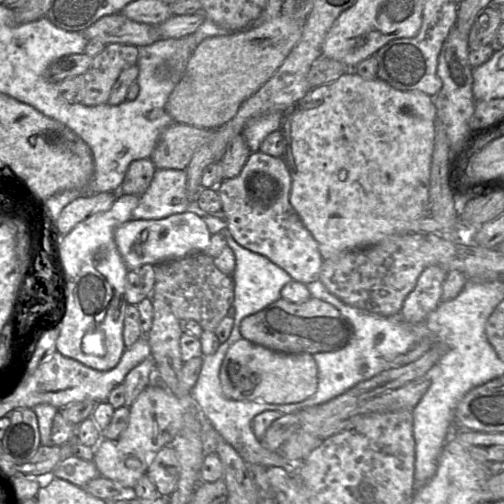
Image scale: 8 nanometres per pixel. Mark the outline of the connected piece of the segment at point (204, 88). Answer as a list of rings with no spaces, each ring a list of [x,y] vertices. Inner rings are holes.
[[[278,15],[262,24],[203,40],[171,92],[165,111],[174,123],[214,130],[236,114],[241,104],[265,84],[302,36],[305,21]]]

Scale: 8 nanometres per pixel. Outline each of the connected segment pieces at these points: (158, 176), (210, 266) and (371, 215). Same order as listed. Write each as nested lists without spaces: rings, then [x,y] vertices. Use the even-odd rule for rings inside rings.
[[[156,169],[152,181],[141,195],[131,220],[158,220],[194,208],[187,193],[187,172]]]
[[[206,252],[168,260],[155,265],[155,285],[151,297],[164,299],[182,322],[195,320],[203,330],[214,331],[227,316],[234,301],[232,276],[222,273]]]
[[[348,70],[332,83],[323,84],[311,89],[302,99],[282,112],[280,130],[286,142],[286,151],[283,159],[289,169],[292,180],[290,204],[306,229],[316,240],[323,260],[327,260],[346,251],[373,246],[394,234],[411,233],[409,232],[410,224],[429,214],[429,184],[434,150],[435,126],[436,107],[433,96],[429,96],[418,90],[401,91],[379,78],[364,79],[352,70]]]

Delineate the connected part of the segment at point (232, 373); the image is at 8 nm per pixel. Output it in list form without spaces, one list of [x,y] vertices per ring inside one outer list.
[[[241,338],[227,351],[220,368],[226,398],[268,404],[294,404],[313,396],[318,388],[318,368],[311,354],[280,353]]]

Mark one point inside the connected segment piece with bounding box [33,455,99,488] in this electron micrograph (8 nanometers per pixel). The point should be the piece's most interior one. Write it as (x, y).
(77, 471)

